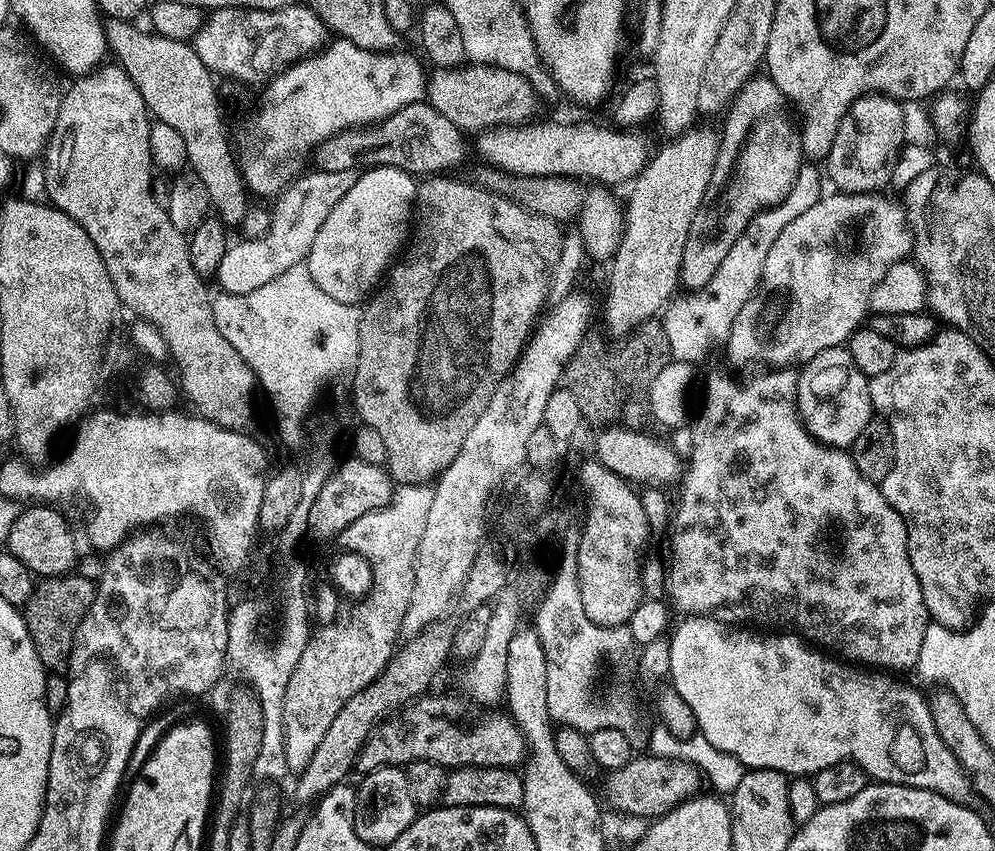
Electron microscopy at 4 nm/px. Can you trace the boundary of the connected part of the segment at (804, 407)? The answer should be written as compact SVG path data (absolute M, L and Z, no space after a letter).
M847 347L822 350L822 354L808 361L798 372L796 411L804 429L830 448L851 449L854 438L858 438L874 418L868 381L869 377L854 367L854 358L850 358Z

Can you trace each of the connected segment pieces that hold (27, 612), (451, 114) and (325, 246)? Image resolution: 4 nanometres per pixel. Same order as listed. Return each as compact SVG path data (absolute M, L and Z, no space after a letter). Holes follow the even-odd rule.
M76 575L43 577L33 587L27 604L22 608L26 630L34 642L34 650L38 650L38 658L43 662L45 669L52 674L67 673L80 623L96 597L93 577Z
M486 64L461 66L455 70L436 70L426 80L426 100L434 106L442 118L450 118L454 126L471 134L475 128L488 130L488 120L496 120L500 125L500 116L504 116L504 108L512 104L512 108L528 108L528 101L534 98L531 83L510 70L495 68ZM492 80L508 80L508 88L500 84L492 84Z
M395 167L361 171L354 186L350 187L346 196L334 206L334 210L329 212L326 222L322 223L322 228L318 230L317 237L310 246L306 259L310 278L314 278L314 282L318 282L318 286L338 302L359 305L385 279L390 265L409 239L418 184L413 173L403 167Z

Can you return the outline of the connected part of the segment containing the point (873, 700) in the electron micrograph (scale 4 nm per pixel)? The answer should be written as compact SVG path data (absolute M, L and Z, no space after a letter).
M692 614L689 615L687 618L681 619L684 621L682 621L681 624L677 626L676 633L672 632L670 636L672 645L670 646L670 668L668 672L671 687L676 689L676 692L686 702L686 706L690 706L690 710L692 711L692 713L694 714L694 718L696 719L696 727L698 729L699 735L704 736L706 738L706 742L710 742L710 746L714 746L718 750L722 750L726 754L730 754L734 759L738 761L739 764L741 764L741 766L748 770L754 768L765 768L766 770L778 770L779 772L784 773L784 775L789 778L793 776L806 776L811 778L815 776L817 772L826 770L830 766L834 766L835 764L843 764L845 762L851 762L853 764L857 764L858 767L863 770L865 777L871 778L873 781L879 782L881 784L905 784L906 786L910 786L911 788L925 788L926 790L930 790L931 792L937 792L938 794L942 794L946 797L946 799L953 800L955 804L968 804L969 801L971 801L971 796L974 796L974 785L972 782L972 778L968 775L967 772L964 771L964 767L958 762L958 758L954 758L954 754L946 746L946 742L942 742L942 738L938 738L938 734L936 733L936 727L934 726L934 722L932 721L932 715L930 714L930 710L928 709L927 699L925 699L923 695L920 697L914 689L907 688L907 686L904 685L902 681L900 681L900 678L893 678L891 675L885 674L883 671L880 670L865 670L863 667L853 666L851 663L845 662L843 659L833 658L831 655L825 654L823 651L817 650L815 647L809 646L807 643L805 643L803 639L801 639L801 637L795 634L760 634L764 636L755 636L754 633L743 632L743 630L740 628L727 628L727 626L724 625L722 621L716 619L720 618L713 618L711 615L708 614Z

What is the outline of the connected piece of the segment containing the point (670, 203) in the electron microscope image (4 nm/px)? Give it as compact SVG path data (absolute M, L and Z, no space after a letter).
M689 130L682 136L669 139L668 145L656 157L653 155L631 181L632 193L628 196L628 204L626 200L624 237L610 261L612 273L608 276L608 301L604 304L604 320L609 330L621 338L627 337L647 320L659 317L681 287L680 267L686 238L690 234L690 226L697 223L696 214L708 192L708 183L712 180L712 171L716 168L721 149L716 136L696 131Z

